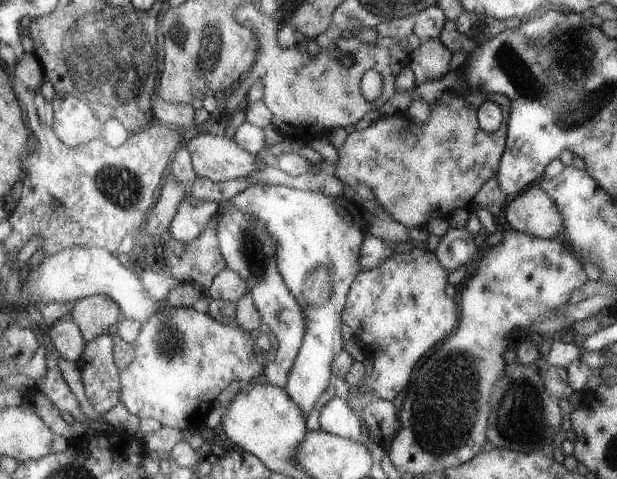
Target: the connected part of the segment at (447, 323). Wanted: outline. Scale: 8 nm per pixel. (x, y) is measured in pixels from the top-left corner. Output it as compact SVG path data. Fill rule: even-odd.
M414 245L409 251L404 253L393 252L387 259L384 259L379 265L372 267L371 269L365 269L365 271L357 272L353 283L349 286L347 290L346 300L343 309L340 311L341 321L348 325L352 329L352 335L357 335L358 341L371 341L369 349L371 349L371 355L373 355L373 369L369 375L364 376L363 379L359 381L357 386L362 386L363 389L357 389L357 391L363 391L363 393L369 393L377 399L385 399L387 401L392 401L392 399L402 391L407 385L409 377L411 377L411 371L413 371L413 366L437 341L443 341L455 329L455 323L457 323L457 313L458 305L456 299L452 298L445 292L445 287L447 286L447 274L448 272L439 265L437 259L432 254L432 252L423 249L420 245Z

